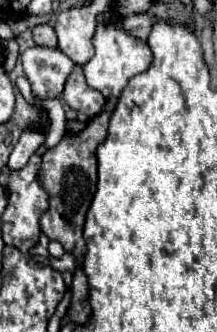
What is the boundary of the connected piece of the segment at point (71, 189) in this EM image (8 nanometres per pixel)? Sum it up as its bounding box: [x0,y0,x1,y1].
[39,111,111,263]

